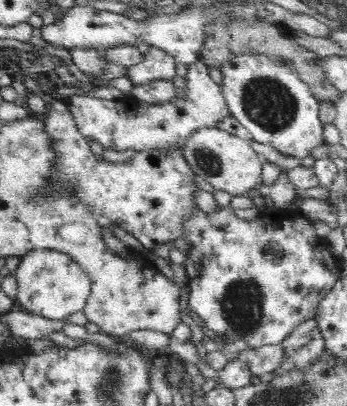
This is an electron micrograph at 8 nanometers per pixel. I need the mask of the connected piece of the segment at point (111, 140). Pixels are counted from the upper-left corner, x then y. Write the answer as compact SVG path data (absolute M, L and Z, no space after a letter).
M200 60L188 66L186 99L175 97L170 103L160 105L141 104L131 96L107 100L75 94L59 99L73 113L79 130L89 141L98 141L104 149L115 151L145 151L165 146L184 144L189 132L201 126L216 126L216 122L230 114L222 85L209 74L209 67Z

